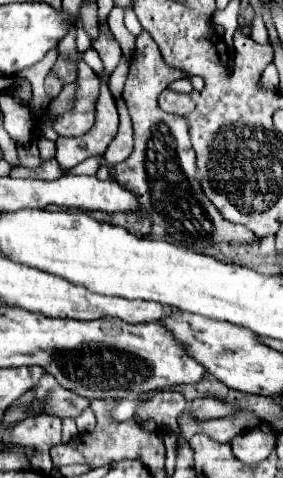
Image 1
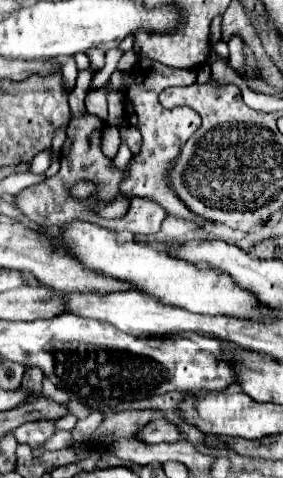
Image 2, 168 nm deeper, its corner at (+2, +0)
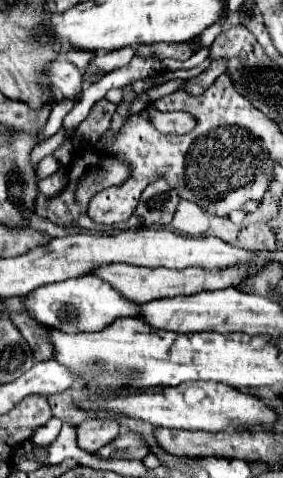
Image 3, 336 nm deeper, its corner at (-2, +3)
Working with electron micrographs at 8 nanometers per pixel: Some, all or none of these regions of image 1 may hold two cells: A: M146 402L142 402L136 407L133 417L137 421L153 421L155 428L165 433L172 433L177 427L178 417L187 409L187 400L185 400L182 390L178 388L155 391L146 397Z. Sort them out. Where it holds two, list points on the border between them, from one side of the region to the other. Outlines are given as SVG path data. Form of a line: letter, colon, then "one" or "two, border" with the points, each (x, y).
A: one

